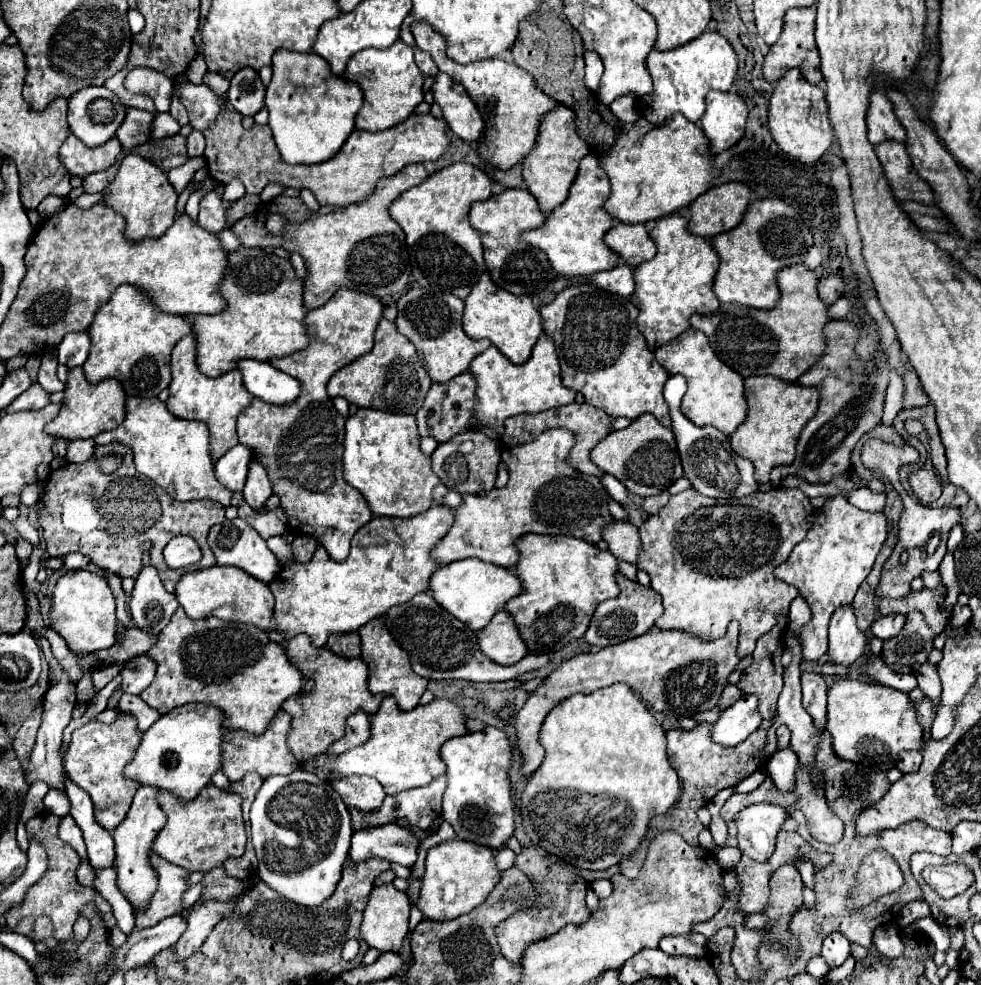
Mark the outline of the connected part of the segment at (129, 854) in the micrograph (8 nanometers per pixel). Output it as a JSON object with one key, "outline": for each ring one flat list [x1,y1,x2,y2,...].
{"outline":[[140,785,136,795,134,795,134,801,132,801,132,807,130,807,126,819,112,831,112,837,116,841,116,871,118,871,120,891,136,907,144,907,150,901,150,897,158,885,156,873,152,871,150,861,148,861,148,851,152,847,152,841,156,839,160,829,166,825,166,815,156,801,158,793,160,791,156,787]]}

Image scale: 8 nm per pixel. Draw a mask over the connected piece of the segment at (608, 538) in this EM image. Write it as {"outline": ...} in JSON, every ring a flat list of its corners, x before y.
{"outline":[[616,521,616,525,608,525,604,529,604,541,608,543,610,553,616,559,638,565,640,535,638,535,638,529,632,523]]}

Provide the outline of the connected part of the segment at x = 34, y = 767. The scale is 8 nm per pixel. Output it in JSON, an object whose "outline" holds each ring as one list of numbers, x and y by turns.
{"outline":[[44,653,46,655,46,661,52,669,52,673,55,676,55,682,48,687,46,695,44,695,44,701,42,701,42,725,38,729,38,739,36,739,36,745,30,753,30,773,28,773,28,783,32,781,46,781,50,787,56,787,56,789,64,789,64,767,62,767,62,761,60,761,60,755,58,755,58,749,62,745,62,731,68,727,70,719,72,719,72,709,76,705,76,686,70,681,67,673,64,673,60,669,60,663,52,657,52,653]]}

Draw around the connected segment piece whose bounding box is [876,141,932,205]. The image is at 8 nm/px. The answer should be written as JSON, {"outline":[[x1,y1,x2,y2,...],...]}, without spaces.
{"outline":[[886,141,876,147,876,155,886,171,890,187,900,201,918,201,924,205,932,205,932,189,912,167,912,159,906,151,904,143]]}

